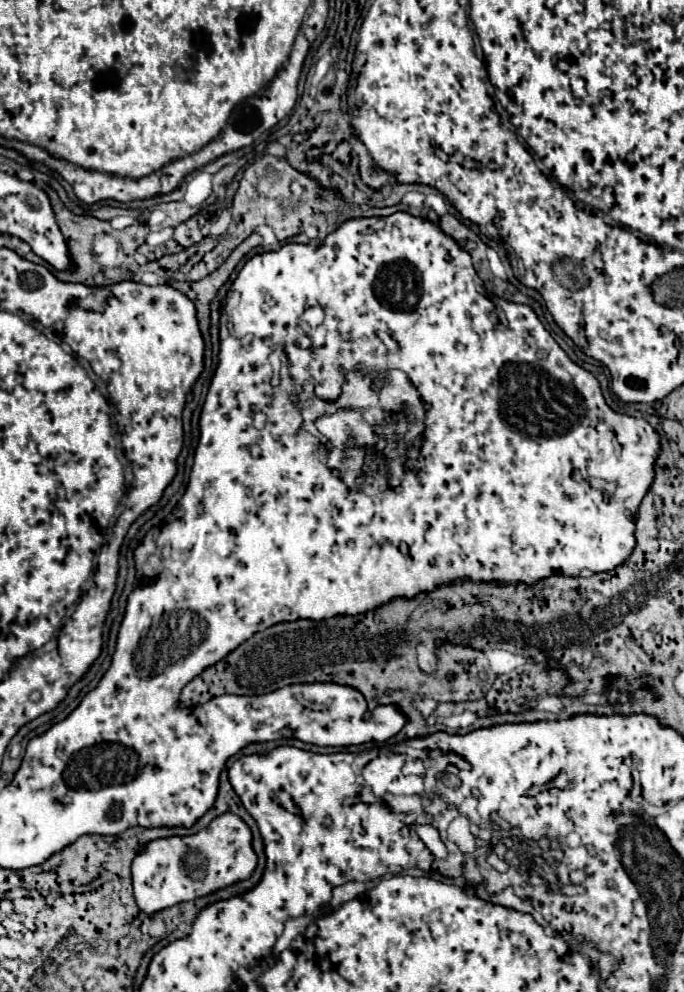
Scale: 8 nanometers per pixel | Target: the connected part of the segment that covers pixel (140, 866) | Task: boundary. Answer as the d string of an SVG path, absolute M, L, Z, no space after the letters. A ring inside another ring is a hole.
M223 813L223 817L217 817L195 835L151 841L135 857L131 869L133 893L139 909L155 913L249 879L257 867L251 841L253 835L249 825L241 817L235 817L235 813Z

